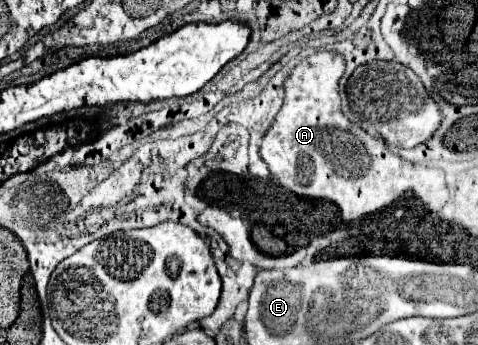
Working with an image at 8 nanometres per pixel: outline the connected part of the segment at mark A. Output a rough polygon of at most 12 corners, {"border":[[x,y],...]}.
{"border":[[341,56],[283,82],[261,158],[283,188],[359,220],[405,192],[439,212],[445,174],[341,112]]}

